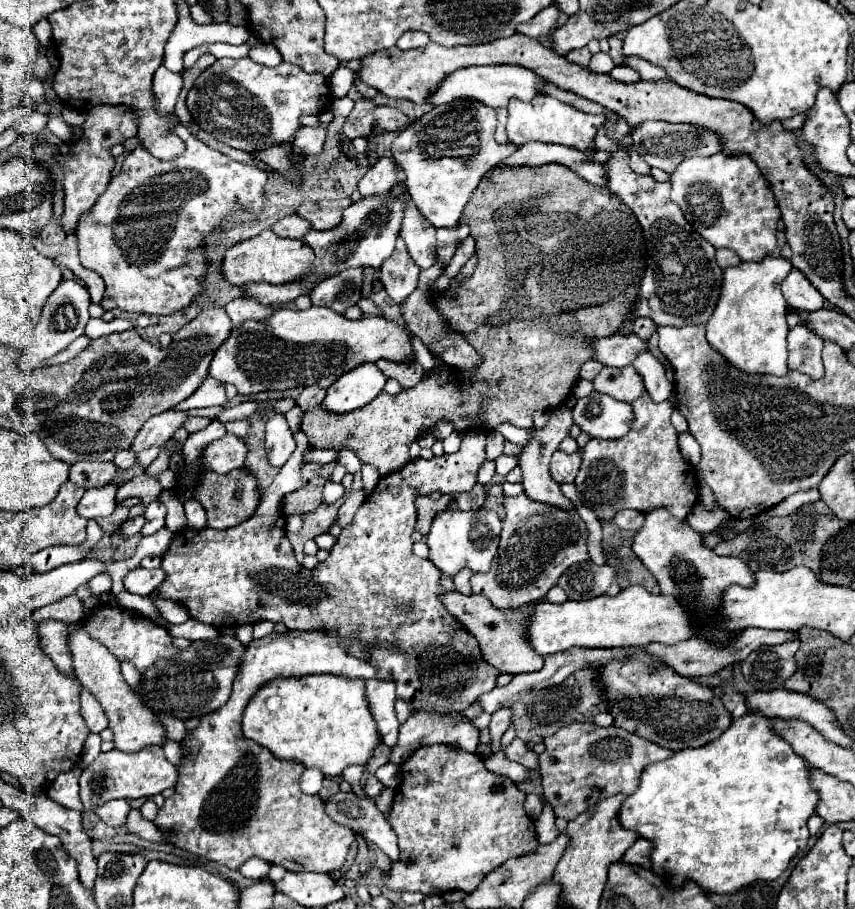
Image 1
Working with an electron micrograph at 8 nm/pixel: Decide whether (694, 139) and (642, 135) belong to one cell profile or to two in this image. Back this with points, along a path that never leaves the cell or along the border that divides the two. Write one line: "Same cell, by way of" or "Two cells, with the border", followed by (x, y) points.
Same cell, by way of (688, 137), (682, 130), (666, 126)

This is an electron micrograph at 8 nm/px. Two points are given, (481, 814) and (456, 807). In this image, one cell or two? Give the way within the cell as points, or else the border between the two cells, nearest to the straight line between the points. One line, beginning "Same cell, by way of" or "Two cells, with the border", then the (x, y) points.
Same cell, by way of (468, 810)

